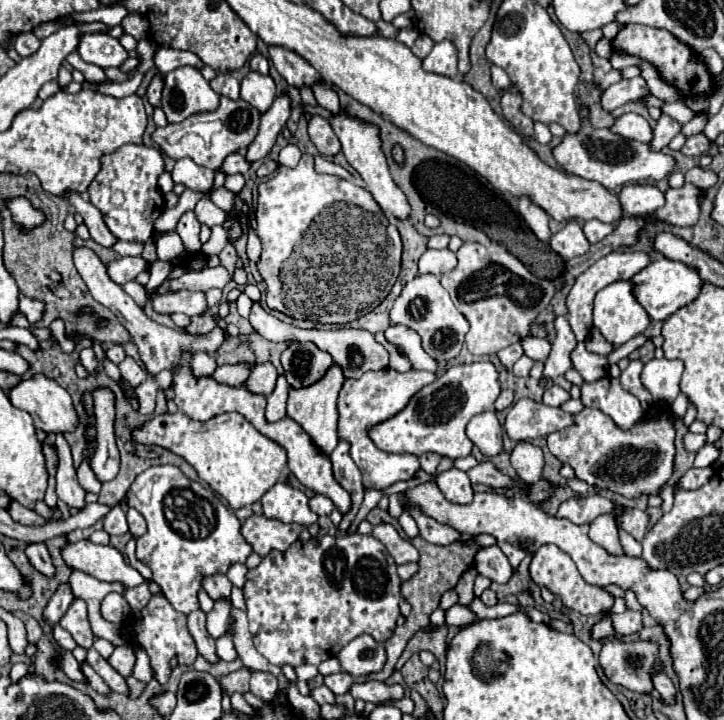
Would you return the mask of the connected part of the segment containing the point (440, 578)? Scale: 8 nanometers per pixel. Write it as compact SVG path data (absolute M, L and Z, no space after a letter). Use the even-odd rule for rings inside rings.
M421 536L411 538L409 542L419 550L419 572L417 572L415 576L411 576L407 582L401 584L401 596L411 604L411 614L409 614L409 618L405 620L405 624L403 624L401 628L397 628L389 640L385 640L385 650L387 650L385 668L383 668L381 672L375 672L375 674L371 674L371 676L367 676L367 678L357 678L357 680L387 680L387 678L393 674L395 664L397 664L401 652L405 650L409 638L411 638L417 630L429 626L429 616L431 616L431 612L433 612L435 608L439 608L439 598L441 598L441 594L443 594L445 590L455 588L455 584L457 584L457 580L461 578L461 574L463 574L467 568L473 566L473 556L475 556L475 552L477 552L477 546L467 546L467 544L459 544L459 542L453 542L453 544L449 544L449 546L437 546L437 544L425 542Z

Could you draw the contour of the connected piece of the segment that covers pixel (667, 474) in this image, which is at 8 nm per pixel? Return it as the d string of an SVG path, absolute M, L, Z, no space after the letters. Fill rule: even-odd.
M583 408L579 414L573 414L573 420L575 424L571 424L571 428L551 432L551 436L547 436L547 448L563 464L569 464L579 480L613 494L621 494L625 498L661 494L675 472L675 422L679 416L671 408L667 408L667 414L663 408L653 408L653 412L647 412L645 418L639 418L631 430L619 428L607 414L599 412L597 408Z

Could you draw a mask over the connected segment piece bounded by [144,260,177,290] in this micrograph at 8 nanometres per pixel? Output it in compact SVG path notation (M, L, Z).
M157 260L152 263L150 268L150 278L144 286L146 290L154 289L159 286L165 279L168 278L172 270L177 266L175 263L163 262Z

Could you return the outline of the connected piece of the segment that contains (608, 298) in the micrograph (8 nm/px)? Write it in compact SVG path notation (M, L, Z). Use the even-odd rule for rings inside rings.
M621 280L597 292L593 306L593 326L599 328L609 344L625 344L627 340L641 334L649 322L649 314L633 298L629 282Z

